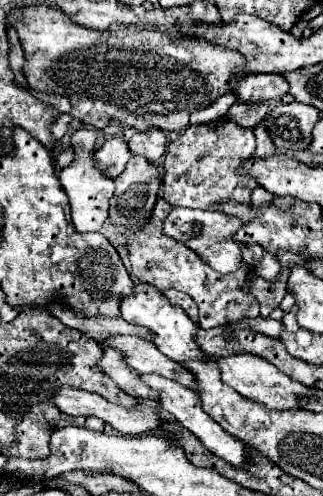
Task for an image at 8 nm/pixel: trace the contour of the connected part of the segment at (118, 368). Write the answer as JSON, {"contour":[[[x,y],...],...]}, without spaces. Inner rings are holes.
{"contour":[[[106,348],[104,358],[100,360],[100,368],[130,396],[136,396],[136,398],[142,398],[142,400],[160,398],[160,394],[156,390],[152,390],[150,386],[146,386],[142,382],[140,374],[128,366],[128,362],[126,362],[124,354],[120,354],[120,350]]]}

